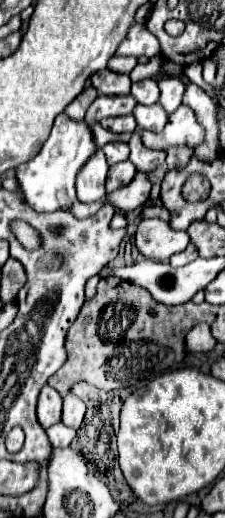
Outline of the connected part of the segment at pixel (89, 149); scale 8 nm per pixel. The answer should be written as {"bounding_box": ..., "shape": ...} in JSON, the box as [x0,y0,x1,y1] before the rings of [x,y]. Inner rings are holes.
{"bounding_box":[16,113,108,219],"shape":[[[60,113],[38,155],[28,163],[16,167],[16,179],[20,181],[26,203],[38,213],[52,213],[64,209],[72,211],[78,219],[96,213],[108,203],[108,194],[90,205],[84,205],[76,199],[76,187],[70,183],[70,175],[56,175],[56,173],[70,173],[70,167],[84,167],[84,161],[88,161],[94,153],[96,153],[96,143],[92,129],[86,125],[86,121],[76,121],[70,119],[66,113]]]}

